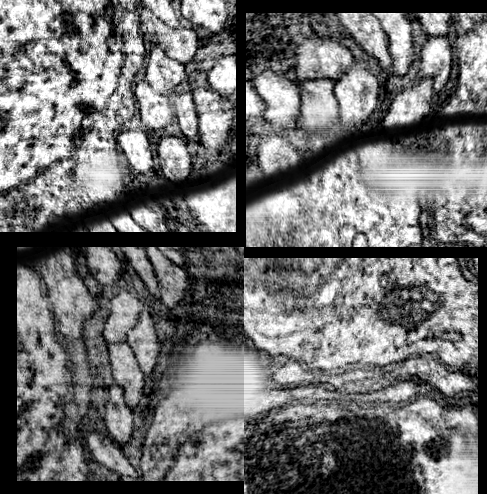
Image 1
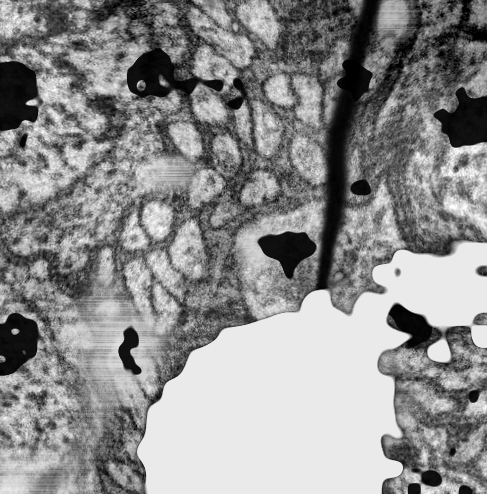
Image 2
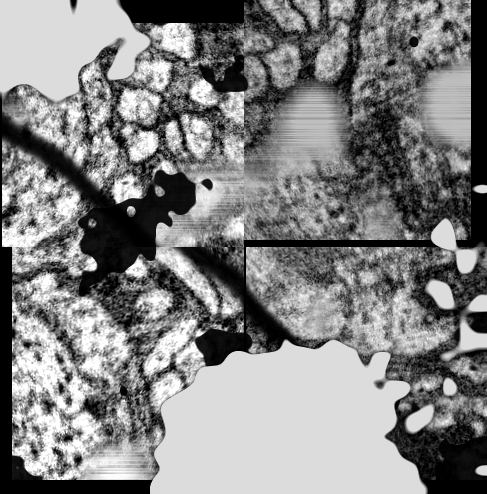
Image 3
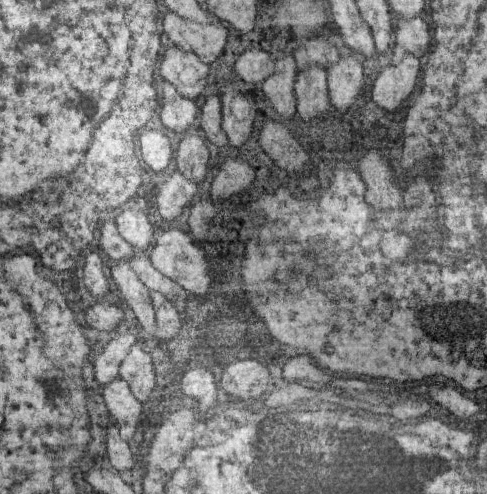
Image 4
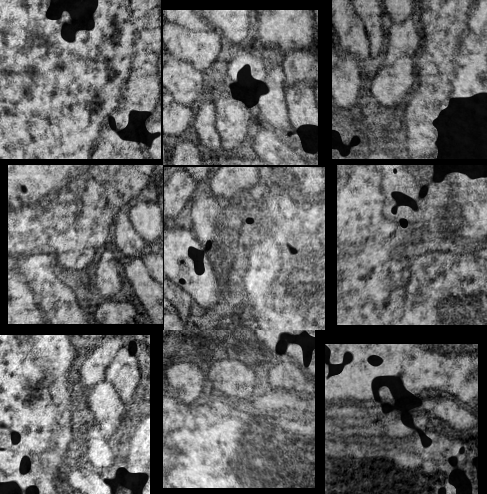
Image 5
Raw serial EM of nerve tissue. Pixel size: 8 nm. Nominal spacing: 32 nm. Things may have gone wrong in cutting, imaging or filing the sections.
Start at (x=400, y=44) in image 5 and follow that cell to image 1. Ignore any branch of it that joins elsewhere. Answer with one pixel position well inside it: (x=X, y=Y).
(x=436, y=59)

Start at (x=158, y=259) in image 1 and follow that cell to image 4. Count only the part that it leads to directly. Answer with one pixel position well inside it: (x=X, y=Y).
(x=169, y=320)

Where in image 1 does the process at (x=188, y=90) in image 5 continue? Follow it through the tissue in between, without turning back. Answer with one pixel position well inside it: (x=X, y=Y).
(x=162, y=74)

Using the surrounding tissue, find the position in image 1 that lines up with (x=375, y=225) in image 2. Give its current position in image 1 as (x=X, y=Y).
(x=392, y=221)

